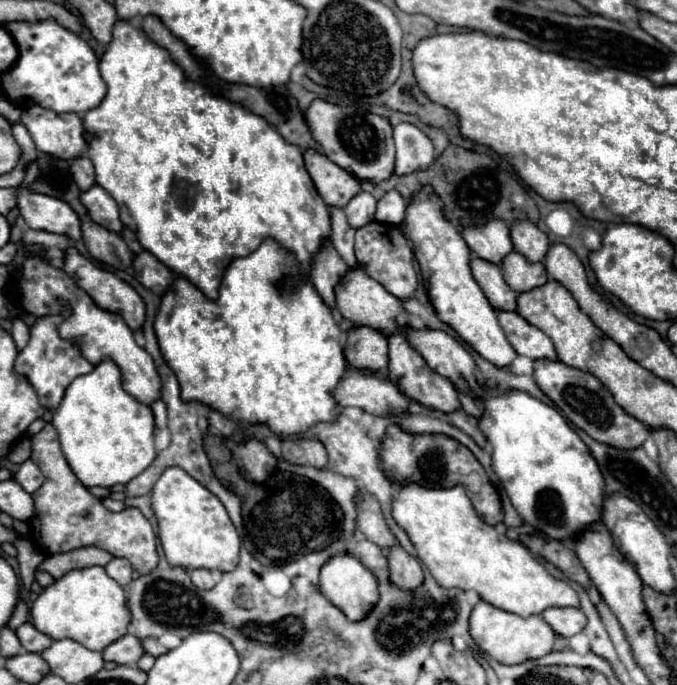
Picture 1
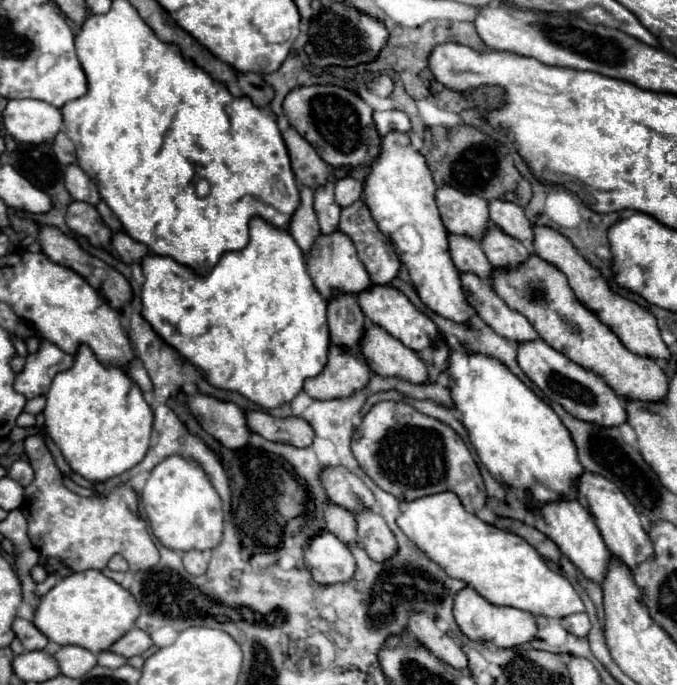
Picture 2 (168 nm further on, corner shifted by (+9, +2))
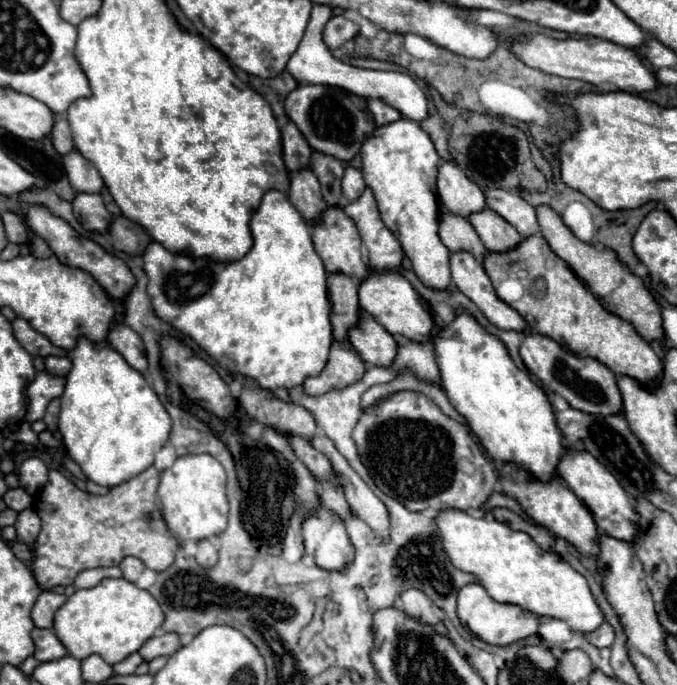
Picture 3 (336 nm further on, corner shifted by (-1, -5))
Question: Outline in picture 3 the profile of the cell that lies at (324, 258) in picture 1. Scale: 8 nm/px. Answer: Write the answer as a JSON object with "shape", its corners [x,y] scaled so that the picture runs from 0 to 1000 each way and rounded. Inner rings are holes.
{"shape":[[[458,247],[437,250],[437,255],[428,253],[425,288],[452,323],[461,323],[464,317],[470,317],[482,302],[479,288],[473,282],[473,267]]]}

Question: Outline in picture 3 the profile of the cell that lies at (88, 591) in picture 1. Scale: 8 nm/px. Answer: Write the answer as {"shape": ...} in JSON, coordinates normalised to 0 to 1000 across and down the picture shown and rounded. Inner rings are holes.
{"shape":[[[154,845],[142,857],[115,860],[100,872],[83,892],[80,924],[106,959],[127,962],[130,956],[148,956],[160,971],[171,971],[227,930],[239,909],[242,892],[219,863],[186,845]]]}

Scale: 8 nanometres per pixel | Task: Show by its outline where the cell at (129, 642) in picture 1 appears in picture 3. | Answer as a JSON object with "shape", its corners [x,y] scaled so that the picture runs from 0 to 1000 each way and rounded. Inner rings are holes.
{"shape":[[[233,924],[225,933],[219,933],[210,947],[204,950],[216,965],[225,965],[236,956],[254,956],[266,947],[266,930],[260,924]]]}

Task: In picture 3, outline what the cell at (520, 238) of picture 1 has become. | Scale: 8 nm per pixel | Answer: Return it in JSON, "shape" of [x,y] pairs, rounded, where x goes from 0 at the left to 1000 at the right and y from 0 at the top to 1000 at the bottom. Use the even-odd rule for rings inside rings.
{"shape":[[[727,276],[727,279],[715,279],[715,285],[718,285],[718,302],[739,311],[771,346],[780,346],[798,337],[792,323],[792,305],[765,282]]]}

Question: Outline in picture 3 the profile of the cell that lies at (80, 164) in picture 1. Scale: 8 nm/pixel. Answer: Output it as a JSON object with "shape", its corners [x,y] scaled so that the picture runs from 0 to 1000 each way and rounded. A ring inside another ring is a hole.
{"shape":[[[80,165],[80,185],[77,185],[77,209],[83,215],[83,220],[89,226],[100,223],[109,209],[106,209],[106,194],[103,194],[103,185],[100,185],[100,177],[89,168],[89,165]]]}

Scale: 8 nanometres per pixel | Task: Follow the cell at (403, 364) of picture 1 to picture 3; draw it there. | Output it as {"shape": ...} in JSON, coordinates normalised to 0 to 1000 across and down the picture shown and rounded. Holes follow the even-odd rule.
{"shape":[[[538,451],[529,454],[529,472],[514,480],[514,498],[535,527],[558,536],[576,533],[588,509],[582,492]]]}

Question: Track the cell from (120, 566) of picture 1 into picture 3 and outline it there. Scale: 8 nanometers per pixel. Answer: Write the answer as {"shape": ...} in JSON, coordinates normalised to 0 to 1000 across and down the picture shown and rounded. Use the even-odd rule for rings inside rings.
{"shape":[[[186,813],[180,822],[177,822],[177,831],[183,836],[183,845],[189,848],[201,848],[207,842],[207,836],[213,834],[213,822],[204,816],[204,813]]]}

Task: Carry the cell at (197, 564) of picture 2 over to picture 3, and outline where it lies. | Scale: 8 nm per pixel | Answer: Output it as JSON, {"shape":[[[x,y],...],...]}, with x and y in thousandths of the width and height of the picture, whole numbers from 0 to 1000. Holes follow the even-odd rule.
{"shape":[[[298,787],[292,790],[292,807],[290,807],[290,819],[298,828],[316,828],[322,819],[322,801],[310,787]]]}

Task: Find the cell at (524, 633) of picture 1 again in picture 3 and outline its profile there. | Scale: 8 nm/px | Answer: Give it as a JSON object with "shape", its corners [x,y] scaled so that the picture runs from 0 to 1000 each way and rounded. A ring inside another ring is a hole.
{"shape":[[[691,851],[677,866],[677,901],[703,930],[724,942],[753,942],[795,924],[795,901],[765,883],[730,877],[709,851]]]}

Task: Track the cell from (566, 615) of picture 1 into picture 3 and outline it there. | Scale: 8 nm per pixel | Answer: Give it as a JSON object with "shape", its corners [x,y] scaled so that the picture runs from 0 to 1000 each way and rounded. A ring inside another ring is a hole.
{"shape":[[[889,909],[877,924],[869,924],[869,927],[863,927],[874,942],[880,942],[880,945],[904,945],[904,939],[907,939],[907,933],[910,933],[910,927],[907,927],[907,918],[904,918],[904,912],[898,912],[898,909]]]}

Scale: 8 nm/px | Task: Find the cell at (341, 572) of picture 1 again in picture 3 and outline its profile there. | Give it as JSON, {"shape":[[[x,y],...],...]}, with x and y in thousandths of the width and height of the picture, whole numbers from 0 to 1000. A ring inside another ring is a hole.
{"shape":[[[467,740],[464,749],[452,752],[449,775],[467,790],[464,799],[464,822],[484,834],[502,834],[508,831],[520,813],[523,799],[514,787],[508,761],[482,740]]]}

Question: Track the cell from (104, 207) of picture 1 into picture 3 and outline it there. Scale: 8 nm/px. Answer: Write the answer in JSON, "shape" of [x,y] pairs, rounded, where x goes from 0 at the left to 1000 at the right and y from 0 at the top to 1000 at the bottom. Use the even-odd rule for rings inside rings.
{"shape":[[[106,218],[100,226],[92,226],[92,241],[103,261],[103,270],[115,282],[148,282],[154,264],[148,261],[142,244],[136,244],[136,238],[130,238],[118,220]]]}

